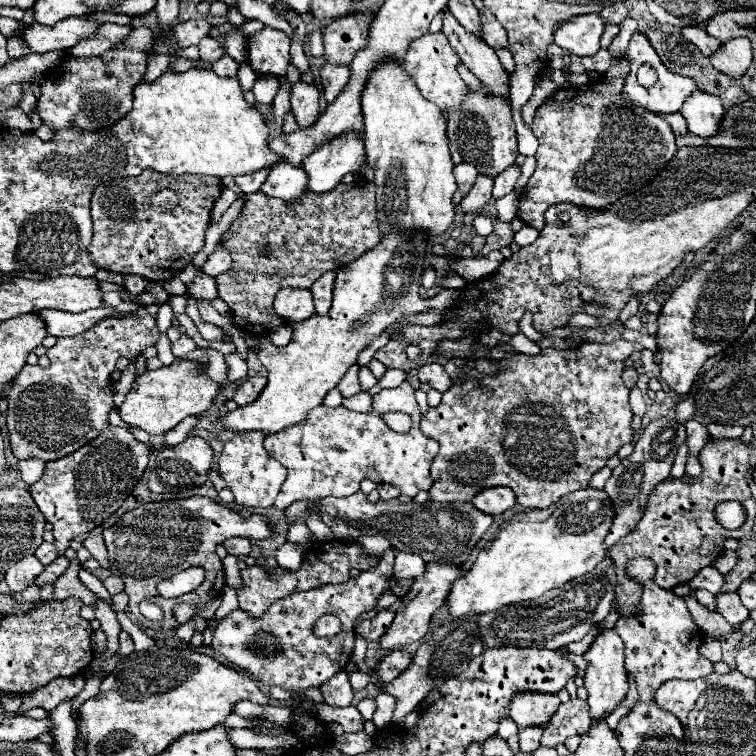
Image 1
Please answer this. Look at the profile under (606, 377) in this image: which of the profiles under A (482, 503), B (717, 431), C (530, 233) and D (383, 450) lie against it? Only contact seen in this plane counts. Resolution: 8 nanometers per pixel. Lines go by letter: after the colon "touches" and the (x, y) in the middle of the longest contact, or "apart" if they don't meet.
A: touches (497, 486)
B: apart
C: apart
D: touches (435, 454)

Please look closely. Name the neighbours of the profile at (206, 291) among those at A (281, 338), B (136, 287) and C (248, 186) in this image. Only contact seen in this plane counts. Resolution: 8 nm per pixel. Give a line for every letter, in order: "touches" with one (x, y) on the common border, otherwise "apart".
A: apart
B: apart
C: apart

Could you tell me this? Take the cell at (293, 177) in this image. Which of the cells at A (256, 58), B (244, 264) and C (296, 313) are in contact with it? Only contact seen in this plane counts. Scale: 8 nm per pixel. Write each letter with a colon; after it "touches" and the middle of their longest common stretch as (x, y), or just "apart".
A: apart
B: touches (281, 198)
C: apart

